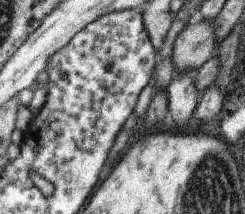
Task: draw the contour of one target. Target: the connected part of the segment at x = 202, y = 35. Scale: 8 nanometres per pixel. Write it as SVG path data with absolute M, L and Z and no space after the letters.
M194 17L175 38L172 57L173 75L184 71L197 71L208 58L216 54L212 21Z

